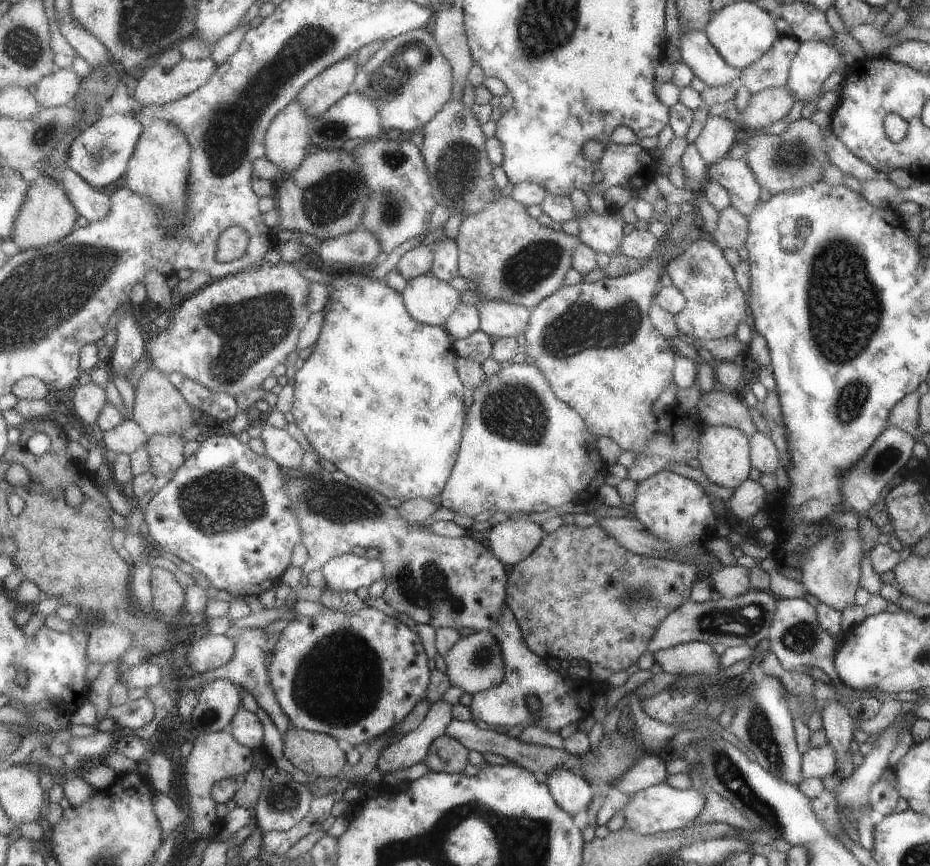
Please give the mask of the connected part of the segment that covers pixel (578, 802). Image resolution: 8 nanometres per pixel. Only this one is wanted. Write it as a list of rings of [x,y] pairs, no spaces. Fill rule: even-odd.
[[[562,766],[551,769],[547,777],[551,794],[562,809],[574,815],[589,808],[595,789],[585,777]]]

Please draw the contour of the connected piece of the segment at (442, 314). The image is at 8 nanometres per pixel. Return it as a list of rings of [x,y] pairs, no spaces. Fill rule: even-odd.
[[[431,273],[409,280],[402,294],[409,314],[417,322],[431,326],[444,327],[462,304],[461,292]]]

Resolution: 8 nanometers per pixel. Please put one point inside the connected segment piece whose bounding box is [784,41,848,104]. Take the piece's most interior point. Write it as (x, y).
(814, 61)

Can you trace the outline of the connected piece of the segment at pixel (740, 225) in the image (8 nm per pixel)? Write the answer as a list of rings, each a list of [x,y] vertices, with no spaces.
[[[728,205],[719,211],[717,226],[708,236],[720,248],[737,248],[744,246],[746,241],[746,220],[737,210]]]

